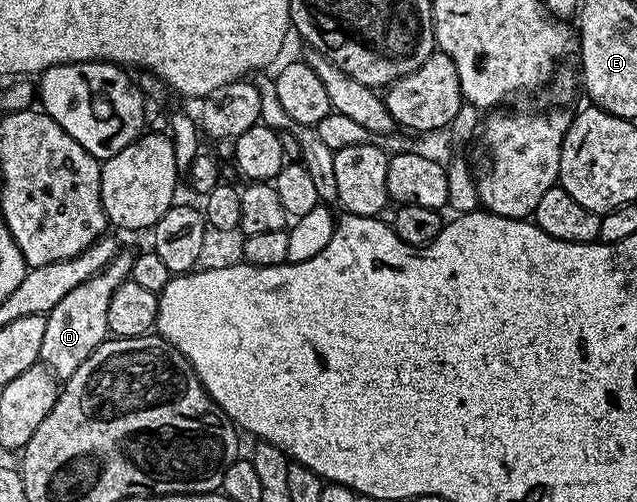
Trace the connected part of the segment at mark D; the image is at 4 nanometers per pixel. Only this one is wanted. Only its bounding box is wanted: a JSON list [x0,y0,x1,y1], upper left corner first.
[40,251,134,381]

